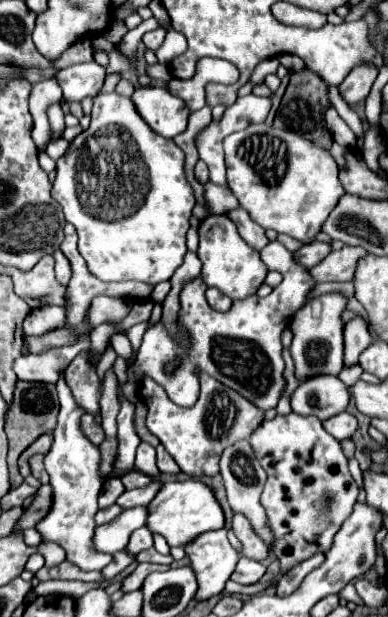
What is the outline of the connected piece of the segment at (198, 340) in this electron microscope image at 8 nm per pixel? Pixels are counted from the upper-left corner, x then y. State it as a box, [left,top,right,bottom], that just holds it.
[127,240,313,412]

